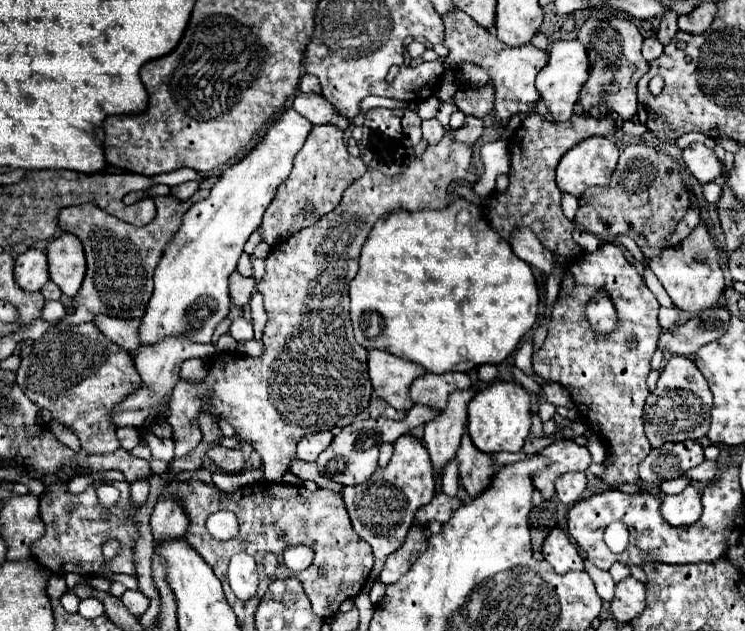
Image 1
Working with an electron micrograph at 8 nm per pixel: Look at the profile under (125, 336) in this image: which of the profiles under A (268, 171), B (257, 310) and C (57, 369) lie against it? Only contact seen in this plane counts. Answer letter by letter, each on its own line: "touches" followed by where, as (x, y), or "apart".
A: touches (137, 332)
B: apart
C: touches (110, 339)

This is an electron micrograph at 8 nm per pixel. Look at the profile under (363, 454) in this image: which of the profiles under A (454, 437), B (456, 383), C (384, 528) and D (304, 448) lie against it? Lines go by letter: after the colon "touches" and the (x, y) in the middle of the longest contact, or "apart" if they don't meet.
A: touches (432, 419)
B: touches (427, 406)
C: touches (361, 482)
D: touches (326, 447)

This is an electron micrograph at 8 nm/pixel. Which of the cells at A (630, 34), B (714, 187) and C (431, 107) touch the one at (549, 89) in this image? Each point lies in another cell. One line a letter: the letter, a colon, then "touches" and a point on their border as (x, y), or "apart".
A: touches (590, 65)
B: apart
C: apart

